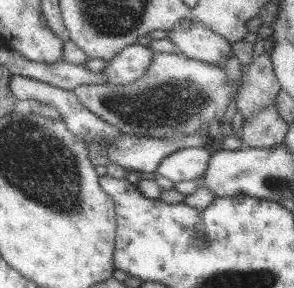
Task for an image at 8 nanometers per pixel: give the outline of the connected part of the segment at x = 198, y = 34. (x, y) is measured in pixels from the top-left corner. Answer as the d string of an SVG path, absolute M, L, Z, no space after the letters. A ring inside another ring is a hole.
M179 23L177 27L168 30L166 37L177 51L197 61L213 62L213 65L223 66L223 63L233 56L230 42L203 25L183 26L183 23Z

